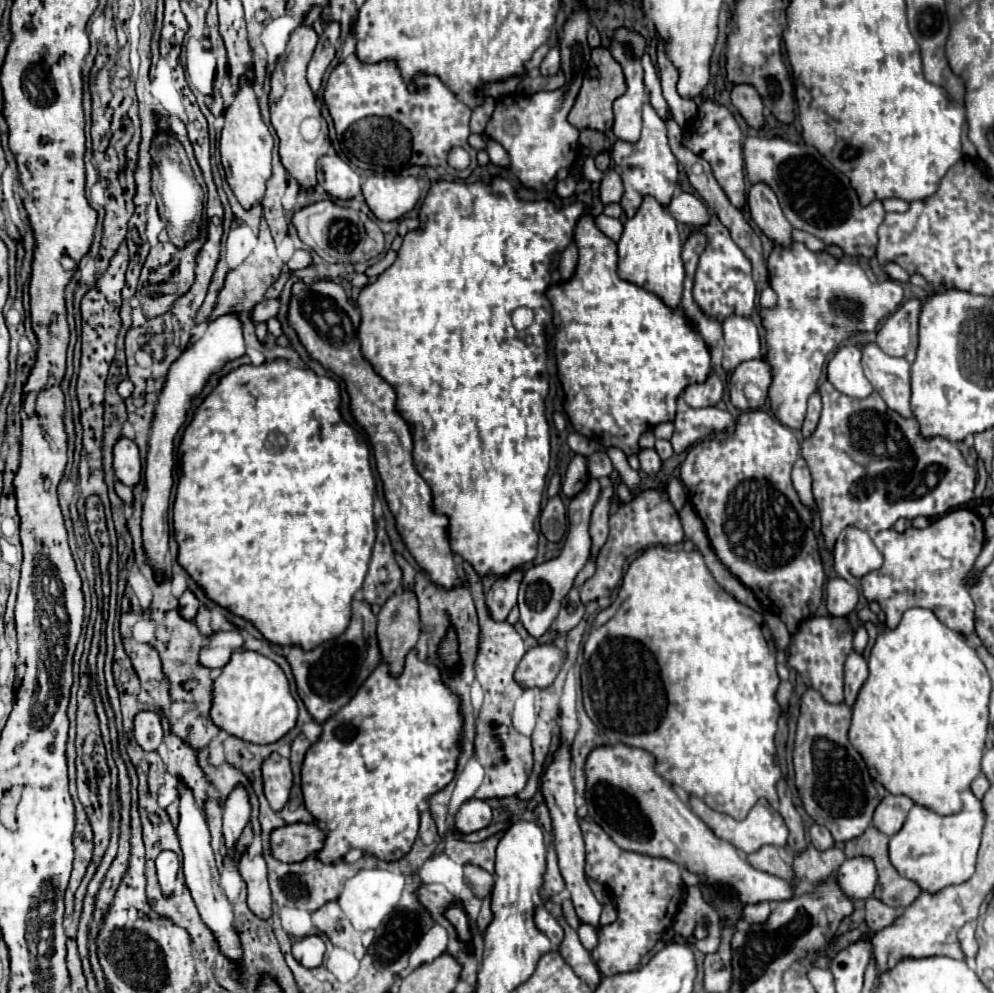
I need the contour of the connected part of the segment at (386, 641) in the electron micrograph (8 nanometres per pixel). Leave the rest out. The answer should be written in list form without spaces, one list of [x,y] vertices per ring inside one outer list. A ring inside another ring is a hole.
[[[402,591],[392,595],[378,613],[378,647],[382,661],[388,663],[390,675],[398,677],[404,669],[404,657],[414,649],[420,637],[420,617],[418,601],[412,591]],[[398,611],[398,617],[392,619],[392,613]]]

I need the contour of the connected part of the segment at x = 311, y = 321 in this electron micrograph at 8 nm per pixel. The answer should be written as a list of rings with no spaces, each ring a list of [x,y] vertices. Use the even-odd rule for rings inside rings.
[[[296,281],[292,285],[290,293],[290,307],[288,307],[288,323],[296,331],[300,343],[308,351],[308,355],[318,361],[324,369],[334,371],[338,377],[346,381],[346,391],[350,397],[350,411],[356,419],[356,423],[366,431],[370,437],[378,473],[384,483],[384,497],[388,501],[388,507],[396,519],[396,529],[410,551],[410,555],[416,559],[418,565],[422,565],[424,571],[430,573],[432,581],[452,589],[464,583],[456,569],[454,569],[454,555],[448,545],[448,517],[438,515],[432,511],[432,491],[428,483],[418,475],[414,463],[412,463],[412,435],[408,429],[408,423],[398,415],[396,411],[396,391],[374,373],[372,365],[366,363],[360,355],[360,341],[358,341],[358,323],[356,323],[356,311],[354,307],[342,305],[340,301],[326,299],[332,297],[330,291],[326,293],[314,293],[314,287]],[[326,307],[332,307],[334,313],[340,315],[340,325],[328,325],[322,311]]]

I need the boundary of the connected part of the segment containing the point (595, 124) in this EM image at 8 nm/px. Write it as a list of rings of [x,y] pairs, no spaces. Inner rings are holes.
[[[596,47],[592,49],[592,57],[590,57],[590,65],[582,83],[582,89],[576,97],[576,103],[568,115],[568,121],[578,129],[596,129],[596,131],[610,131],[612,129],[612,101],[618,99],[622,93],[626,91],[626,81],[624,81],[624,73],[622,67],[612,59],[608,49]]]

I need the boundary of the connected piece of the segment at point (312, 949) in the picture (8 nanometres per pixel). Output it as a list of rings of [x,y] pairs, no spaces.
[[[318,935],[304,937],[292,945],[292,955],[306,969],[320,967],[322,959],[324,959],[324,941]]]

